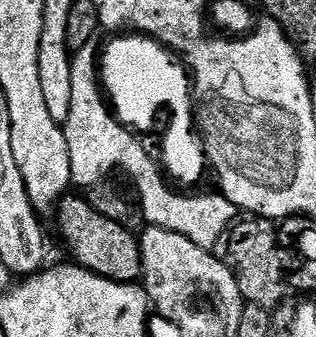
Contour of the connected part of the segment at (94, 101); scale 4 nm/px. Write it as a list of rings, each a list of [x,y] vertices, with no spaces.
[[[95,48],[75,50],[72,57],[73,78],[71,80],[71,104],[69,117],[62,128],[66,135],[66,147],[70,147],[70,171],[72,180],[78,186],[91,187],[101,184],[107,173],[116,168],[136,177],[136,185],[140,188],[139,200],[149,214],[157,213],[163,224],[168,227],[182,227],[183,232],[191,237],[195,245],[206,250],[215,246],[218,235],[226,231],[226,227],[237,216],[238,210],[227,197],[183,197],[164,186],[162,169],[150,154],[144,150],[137,134],[125,127],[114,116],[113,110],[106,104],[102,92],[101,78],[98,76],[98,53]]]

